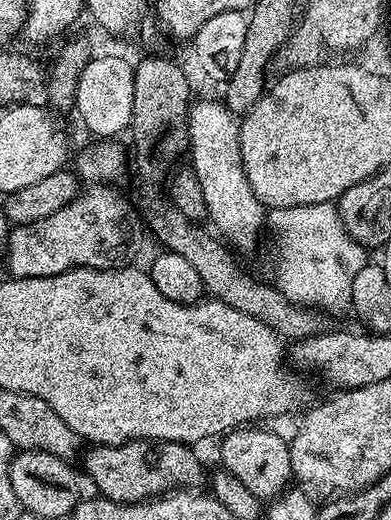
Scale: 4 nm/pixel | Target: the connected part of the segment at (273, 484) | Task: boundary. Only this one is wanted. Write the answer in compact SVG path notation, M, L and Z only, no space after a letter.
M240 427L231 430L218 442L219 457L222 468L229 471L229 475L235 476L253 495L257 495L260 501L270 503L292 484L293 474L291 472L291 447L288 438L278 437L271 429L259 429L263 427Z

